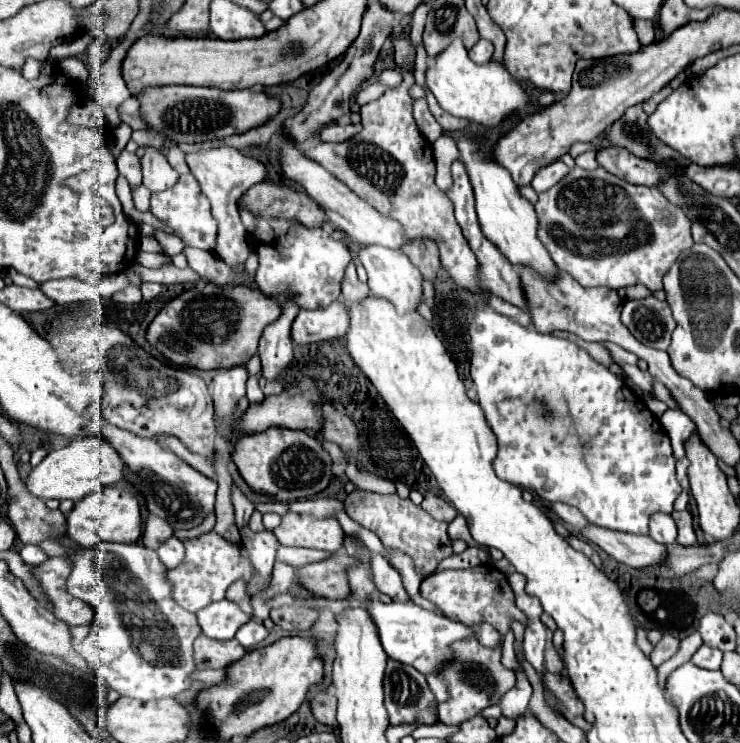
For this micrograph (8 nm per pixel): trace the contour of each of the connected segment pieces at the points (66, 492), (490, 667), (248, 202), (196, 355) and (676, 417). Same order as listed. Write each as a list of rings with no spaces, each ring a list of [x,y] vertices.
[[[94,435],[94,437],[84,437],[84,439],[72,439],[66,447],[62,449],[52,449],[44,461],[32,469],[26,487],[30,489],[32,495],[38,499],[70,499],[70,501],[80,501],[92,491],[112,485],[122,481],[124,477],[124,461],[120,459],[120,453],[108,443],[108,439]]]
[[[468,637],[464,641],[452,643],[452,653],[452,659],[448,659],[448,663],[444,663],[440,669],[440,677],[448,689],[448,701],[438,705],[438,715],[446,725],[458,725],[482,709],[496,705],[516,685],[516,673],[512,669],[506,669],[500,661],[502,645],[488,649],[480,645],[476,637]]]
[[[272,181],[256,183],[248,193],[242,195],[240,205],[254,215],[278,215],[284,219],[296,219],[306,227],[328,227],[328,217],[310,195]]]
[[[204,283],[202,287],[194,287],[172,299],[150,323],[146,339],[152,347],[156,347],[164,357],[168,357],[176,365],[188,365],[196,369],[228,369],[246,363],[256,355],[258,339],[266,325],[274,323],[282,313],[282,307],[264,295],[258,289],[250,289],[246,285],[214,285]]]
[[[668,409],[660,417],[660,423],[672,441],[672,449],[674,449],[674,457],[676,457],[676,477],[678,477],[680,485],[684,487],[684,491],[690,491],[688,457],[686,457],[686,445],[684,443],[696,433],[696,425],[680,409]]]

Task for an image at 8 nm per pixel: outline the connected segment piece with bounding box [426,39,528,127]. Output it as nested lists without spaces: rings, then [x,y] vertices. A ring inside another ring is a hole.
[[[454,39],[426,67],[426,83],[444,111],[448,111],[454,117],[462,117],[484,127],[494,127],[512,111],[524,109],[528,105],[528,95],[522,91],[520,83],[502,65],[492,63],[492,61],[482,63],[482,65],[472,63],[460,39]]]

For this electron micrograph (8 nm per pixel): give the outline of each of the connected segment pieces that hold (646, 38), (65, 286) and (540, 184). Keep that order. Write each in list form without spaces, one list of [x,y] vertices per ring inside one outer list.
[[[636,21],[636,33],[642,45],[650,45],[654,41],[654,21]]]
[[[72,277],[52,279],[46,283],[40,283],[40,291],[58,305],[80,303],[80,301],[98,301],[100,299],[98,291],[92,285],[86,285],[86,283],[72,279]]]
[[[554,161],[550,165],[544,165],[540,171],[536,171],[534,179],[532,179],[532,187],[536,189],[536,193],[550,189],[554,183],[558,183],[570,169],[562,163],[562,161]]]

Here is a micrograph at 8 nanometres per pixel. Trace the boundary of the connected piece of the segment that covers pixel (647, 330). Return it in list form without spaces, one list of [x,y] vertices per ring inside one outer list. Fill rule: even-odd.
[[[656,297],[626,301],[622,309],[622,323],[640,343],[664,351],[670,347],[674,319],[666,301],[658,301]]]

